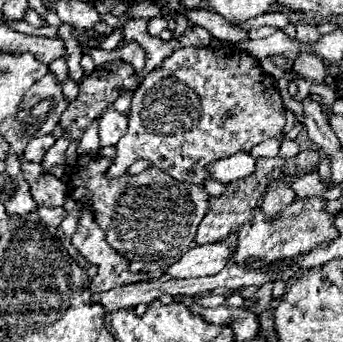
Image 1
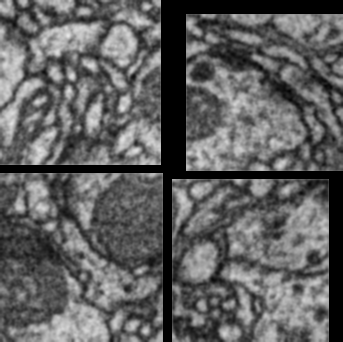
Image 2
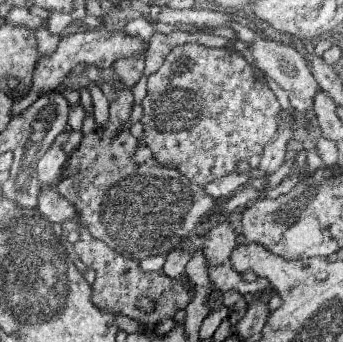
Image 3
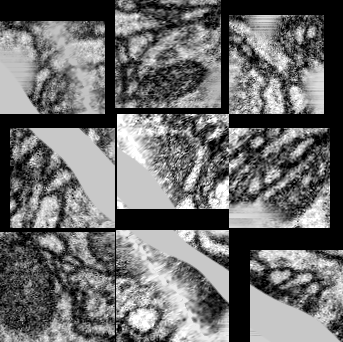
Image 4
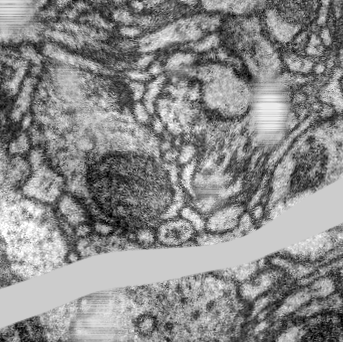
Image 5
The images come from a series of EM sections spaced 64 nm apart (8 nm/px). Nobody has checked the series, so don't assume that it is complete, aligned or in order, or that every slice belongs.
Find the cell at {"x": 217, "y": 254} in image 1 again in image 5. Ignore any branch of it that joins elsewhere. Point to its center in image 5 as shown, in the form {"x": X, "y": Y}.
{"x": 226, "y": 219}

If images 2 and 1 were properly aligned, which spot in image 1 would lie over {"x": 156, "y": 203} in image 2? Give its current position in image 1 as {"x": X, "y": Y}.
{"x": 174, "y": 205}

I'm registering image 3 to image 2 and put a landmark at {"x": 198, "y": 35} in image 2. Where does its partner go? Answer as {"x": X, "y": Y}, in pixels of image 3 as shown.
{"x": 177, "y": 24}

